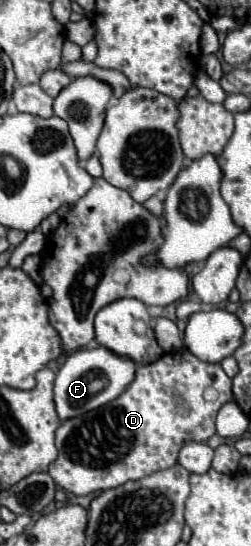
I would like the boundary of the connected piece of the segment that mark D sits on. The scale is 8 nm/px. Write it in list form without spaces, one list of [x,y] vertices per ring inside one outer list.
[[[187,349],[165,353],[153,363],[139,365],[135,381],[115,401],[85,415],[71,417],[57,427],[55,445],[59,457],[49,465],[49,475],[73,495],[89,495],[169,469],[177,463],[177,453],[183,443],[207,441],[215,435],[215,415],[227,401],[233,401],[231,379],[219,363],[205,363]]]

